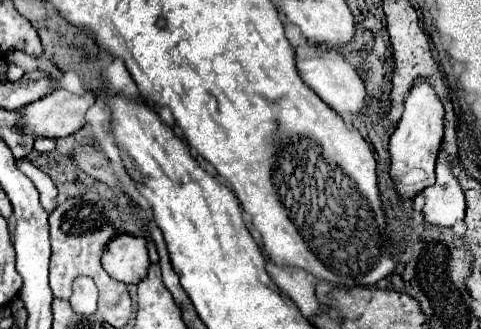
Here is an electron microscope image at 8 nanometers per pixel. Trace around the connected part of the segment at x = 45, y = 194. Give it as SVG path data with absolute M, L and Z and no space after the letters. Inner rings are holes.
M18 160L16 164L18 164L18 170L24 172L24 174L34 182L34 186L38 188L42 206L44 206L48 212L52 212L52 210L56 208L56 204L58 204L58 190L56 190L56 186L54 186L54 182L52 182L42 170L38 170L36 166L32 166L28 160Z

